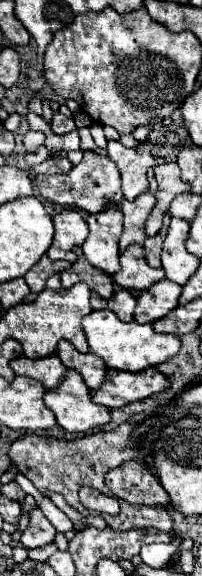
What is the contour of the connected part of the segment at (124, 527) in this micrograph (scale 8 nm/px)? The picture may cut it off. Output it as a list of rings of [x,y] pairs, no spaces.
[[[126,501],[120,503],[120,513],[110,517],[110,515],[100,515],[108,527],[116,531],[128,531],[128,529],[148,529],[154,527],[158,531],[170,533],[172,531],[172,517],[166,509],[160,507],[142,507],[142,505],[128,505]]]

